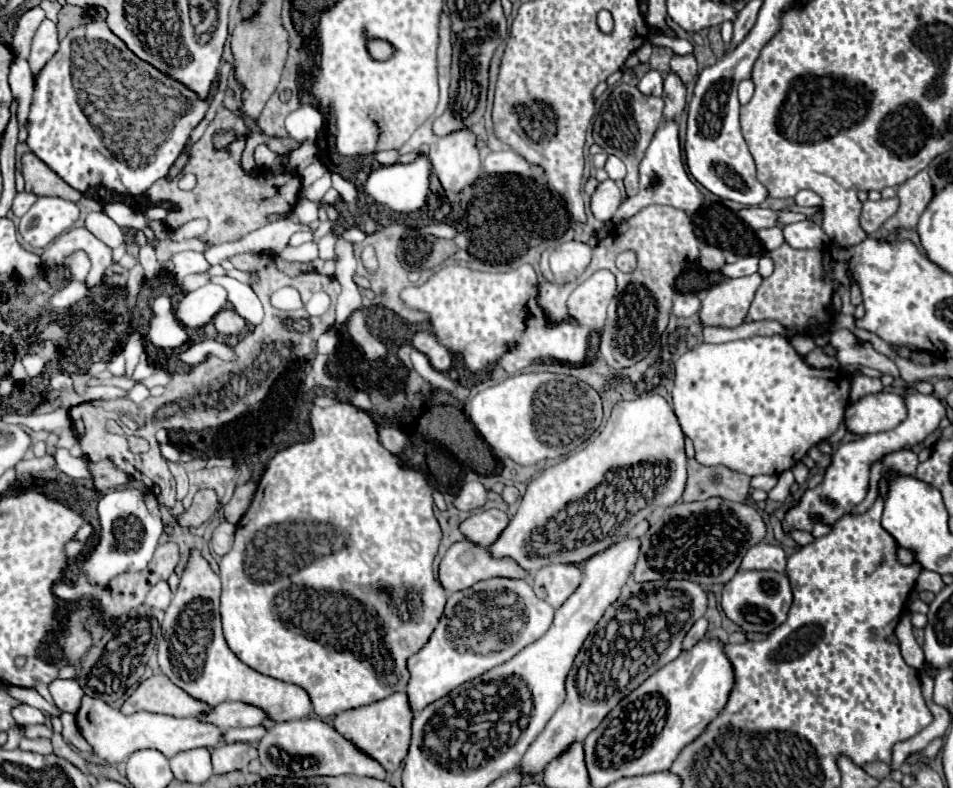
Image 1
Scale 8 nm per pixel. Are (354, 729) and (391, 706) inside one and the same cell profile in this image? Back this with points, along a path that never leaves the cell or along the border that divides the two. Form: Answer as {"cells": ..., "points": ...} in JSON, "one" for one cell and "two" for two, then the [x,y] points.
{"cells":"one","points":[[371,712]]}

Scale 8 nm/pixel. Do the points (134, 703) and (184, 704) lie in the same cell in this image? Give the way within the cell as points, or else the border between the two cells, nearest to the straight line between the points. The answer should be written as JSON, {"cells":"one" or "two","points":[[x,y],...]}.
{"cells":"one","points":[[158,692]]}

